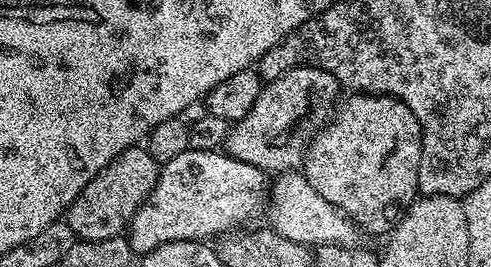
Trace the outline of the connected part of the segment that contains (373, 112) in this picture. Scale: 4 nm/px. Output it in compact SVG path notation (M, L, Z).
M354 92L351 98L343 97L342 115L334 118L314 139L310 147L304 150L304 173L307 180L332 204L352 219L354 225L370 234L382 234L393 231L396 225L394 209L398 205L409 204L419 193L418 169L422 151L422 129L412 112L398 98L389 94L363 94Z

